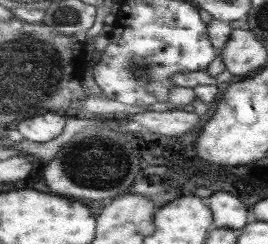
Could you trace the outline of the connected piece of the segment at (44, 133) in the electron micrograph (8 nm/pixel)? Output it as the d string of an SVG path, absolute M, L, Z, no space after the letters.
M45 113L41 116L27 118L17 125L25 140L47 143L64 132L67 115Z

